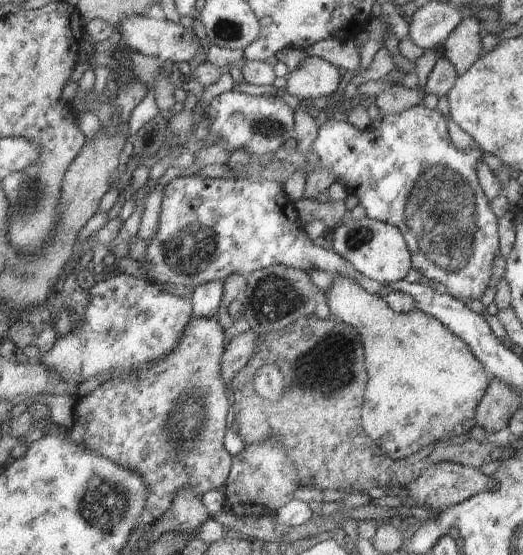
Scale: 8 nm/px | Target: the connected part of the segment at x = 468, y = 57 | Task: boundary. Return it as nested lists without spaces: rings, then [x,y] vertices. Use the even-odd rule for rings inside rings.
[[[465,17],[451,35],[441,44],[443,55],[455,68],[456,75],[463,75],[482,57],[481,24],[477,18]]]

